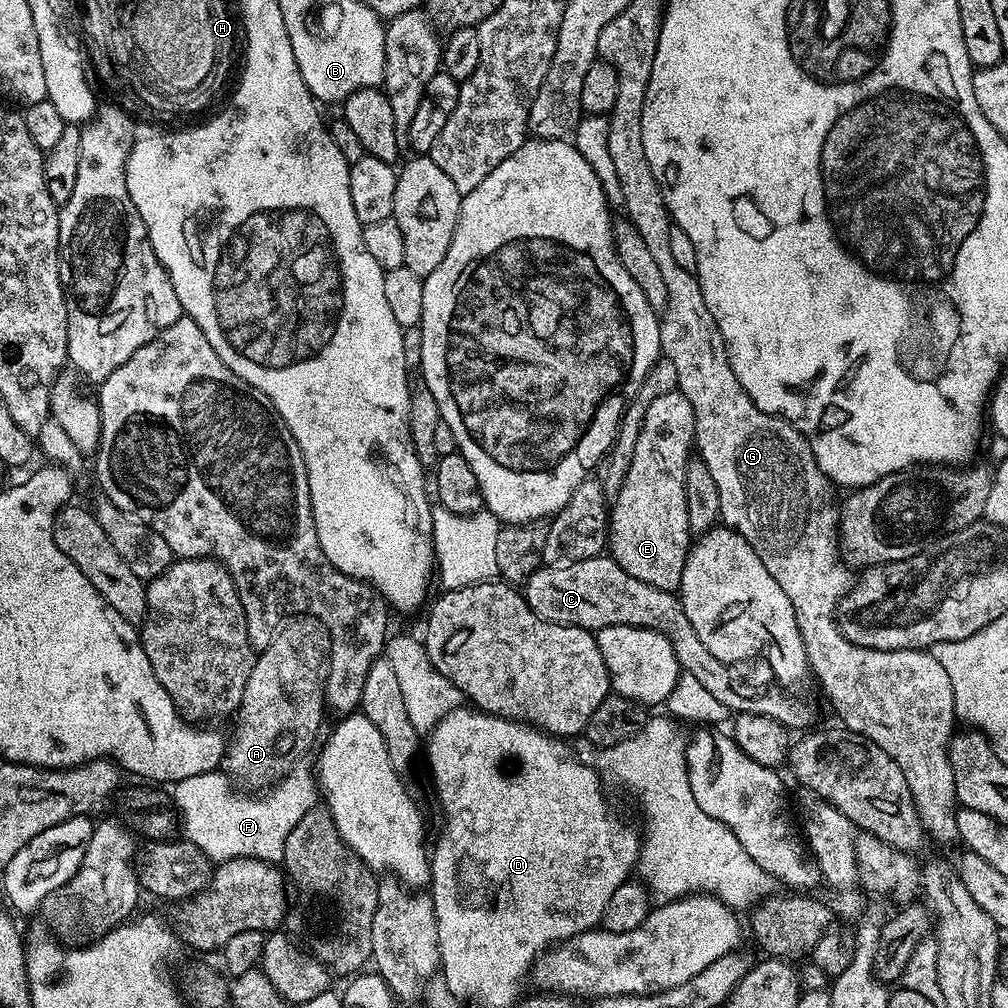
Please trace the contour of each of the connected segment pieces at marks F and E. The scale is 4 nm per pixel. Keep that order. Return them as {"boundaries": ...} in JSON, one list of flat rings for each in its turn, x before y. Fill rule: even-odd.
{"boundaries":[[[311,753,303,754,290,771,274,786,263,794,249,794,243,791,234,792,235,785,231,777,222,770,208,771,191,778,184,778,174,785,174,800,182,818,183,835,204,854,209,861,216,864,228,860,254,859,277,863,284,856,286,838,294,830,306,813,315,809,319,799,318,781,315,777,315,761]],[[679,390,662,394,662,398,654,398,654,402,650,402,650,410,646,410,644,415,630,470,622,482,619,494,610,504,606,548,612,559,618,566,622,566,622,570,626,570,626,574,667,592,676,592,679,589,690,547,686,504,682,504,680,500,680,484,684,481,684,467,688,465,694,448,695,434,694,406,690,406,688,399],[668,454,672,456,672,470,676,472,676,478,672,482,670,512,668,500,664,498,662,502,662,498,656,498,658,486,654,484,658,484,660,476,654,476,658,472,652,472,658,470,658,466,666,466,666,462,656,460,668,460],[660,506,664,506,664,512,658,512]]]}

